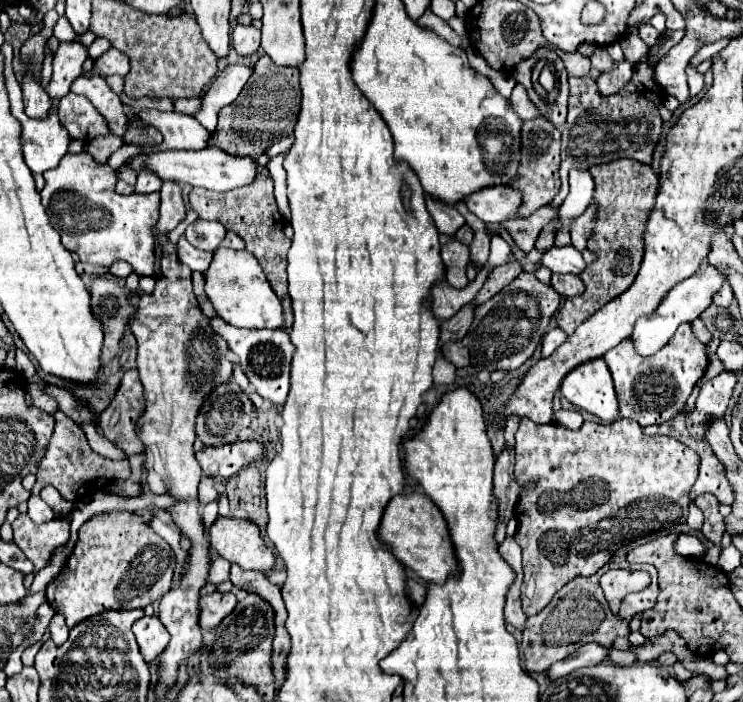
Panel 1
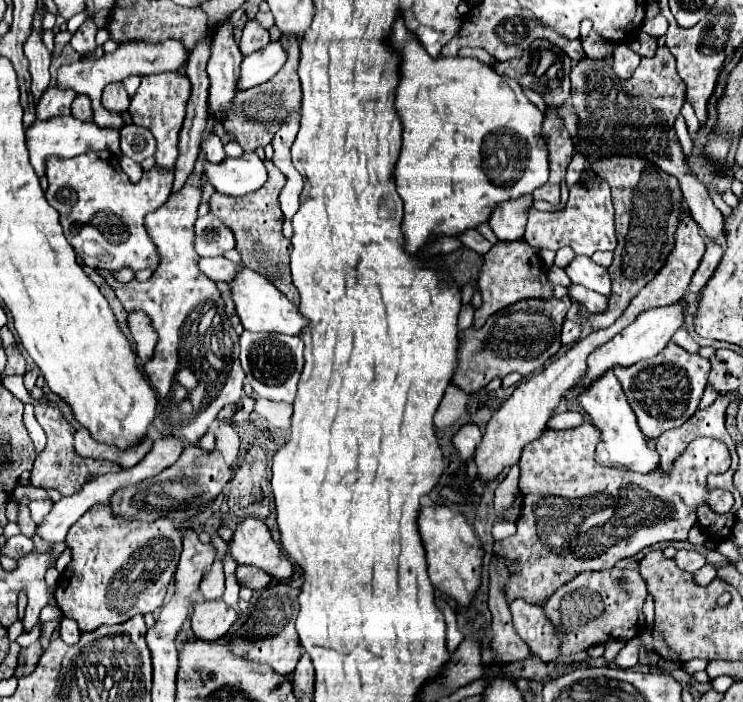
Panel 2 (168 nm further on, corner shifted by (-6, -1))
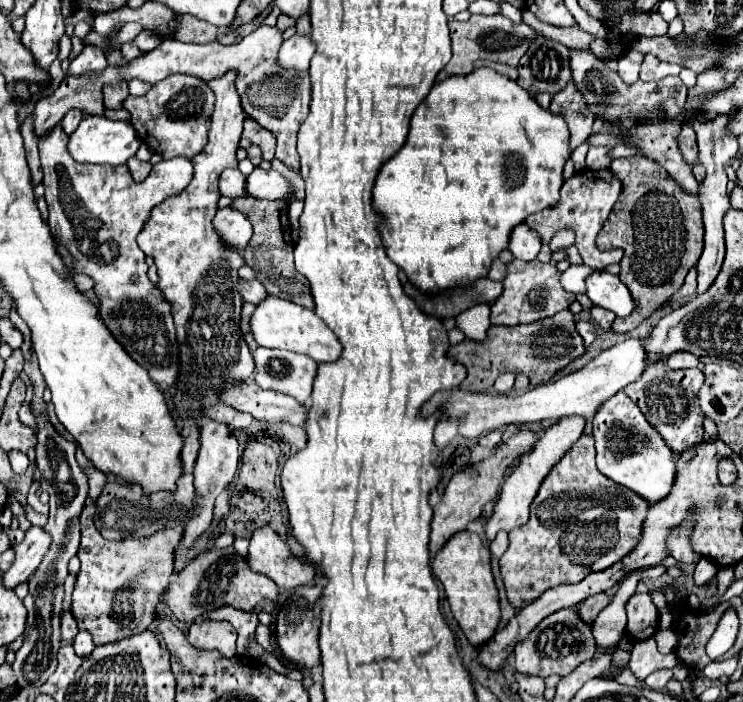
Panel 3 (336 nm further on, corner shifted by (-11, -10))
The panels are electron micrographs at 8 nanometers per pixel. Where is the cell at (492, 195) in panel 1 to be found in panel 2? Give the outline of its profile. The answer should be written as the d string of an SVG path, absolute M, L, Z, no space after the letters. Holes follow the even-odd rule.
M524 195L514 203L502 203L490 217L490 227L500 241L516 241L524 237L526 207L532 205L532 195Z

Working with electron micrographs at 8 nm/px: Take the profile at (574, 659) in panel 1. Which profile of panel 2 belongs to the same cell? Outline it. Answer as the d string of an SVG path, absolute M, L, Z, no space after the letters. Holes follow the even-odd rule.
M636 637L634 641L628 641L626 645L624 645L624 649L618 653L618 657L616 657L616 663L618 663L618 667L622 667L622 669L632 669L636 663L638 663L638 645L640 645L640 639Z

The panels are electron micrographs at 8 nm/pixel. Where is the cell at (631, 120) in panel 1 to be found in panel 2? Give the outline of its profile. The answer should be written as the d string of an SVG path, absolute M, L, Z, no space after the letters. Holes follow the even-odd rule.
M658 47L656 55L652 59L642 59L636 73L626 81L616 79L608 59L596 61L582 57L574 63L570 79L572 103L580 117L578 151L584 153L590 163L602 155L638 155L642 159L650 159L662 167L662 171L680 181L684 203L690 207L690 215L698 227L712 239L724 237L722 213L714 207L706 187L690 171L674 131L674 121L684 105L686 85L678 79L676 59L672 53L666 51L666 47Z

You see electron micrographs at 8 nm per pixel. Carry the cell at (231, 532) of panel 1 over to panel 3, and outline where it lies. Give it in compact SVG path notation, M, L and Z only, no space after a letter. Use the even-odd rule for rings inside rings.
M269 526L253 532L247 564L251 570L271 578L283 590L305 586L315 576L313 566L295 558L289 552L287 544L279 538L279 534L273 532Z

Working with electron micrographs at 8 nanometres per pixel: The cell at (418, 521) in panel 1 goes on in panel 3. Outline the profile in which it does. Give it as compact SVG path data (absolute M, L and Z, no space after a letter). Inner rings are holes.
M469 530L451 536L433 560L433 574L441 580L445 588L445 596L449 600L451 612L459 622L463 634L475 646L489 640L499 622L499 596L489 562L491 562L491 554L487 546L477 534Z

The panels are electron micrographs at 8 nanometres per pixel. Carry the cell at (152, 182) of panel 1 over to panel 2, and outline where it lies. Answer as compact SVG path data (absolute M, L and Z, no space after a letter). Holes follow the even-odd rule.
M168 71L168 73L156 73L142 77L142 83L136 91L136 95L130 97L128 113L132 115L132 121L150 129L156 139L156 163L162 167L172 167L178 157L178 135L186 117L186 103L190 99L190 79L180 71Z

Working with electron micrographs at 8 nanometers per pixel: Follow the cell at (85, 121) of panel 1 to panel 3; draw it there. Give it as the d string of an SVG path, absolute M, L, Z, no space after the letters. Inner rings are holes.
M71 110L71 112L67 112L67 114L65 114L65 118L61 120L65 134L71 134L71 132L79 126L79 122L83 120L83 116L85 116L85 114L83 114L81 110Z

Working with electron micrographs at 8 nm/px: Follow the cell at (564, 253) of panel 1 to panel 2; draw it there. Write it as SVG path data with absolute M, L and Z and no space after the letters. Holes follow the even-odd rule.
M584 255L574 257L570 267L566 267L566 273L572 279L572 283L584 285L586 289L592 289L602 293L604 297L610 297L612 283L610 283L608 269L602 265L596 265L590 257L584 257Z

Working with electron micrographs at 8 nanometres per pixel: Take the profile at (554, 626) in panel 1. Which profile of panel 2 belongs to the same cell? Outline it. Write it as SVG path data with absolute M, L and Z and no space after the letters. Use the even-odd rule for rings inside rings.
M612 567L608 571L580 573L574 581L562 585L544 605L548 619L564 637L564 655L572 651L586 651L592 643L606 643L610 639L630 641L638 637L644 627L642 605L648 595L646 583L638 571Z

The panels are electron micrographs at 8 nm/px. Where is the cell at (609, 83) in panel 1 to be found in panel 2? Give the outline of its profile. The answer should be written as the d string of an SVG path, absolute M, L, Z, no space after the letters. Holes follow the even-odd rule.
M616 43L612 57L614 57L614 71L620 79L630 79L636 67L640 65L640 55L628 49L626 43Z

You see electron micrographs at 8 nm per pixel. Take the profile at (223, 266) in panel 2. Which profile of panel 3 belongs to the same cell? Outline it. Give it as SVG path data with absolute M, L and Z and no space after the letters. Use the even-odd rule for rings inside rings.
M239 278L239 294L243 296L245 302L251 302L251 304L259 304L267 296L261 282L245 280L245 278Z

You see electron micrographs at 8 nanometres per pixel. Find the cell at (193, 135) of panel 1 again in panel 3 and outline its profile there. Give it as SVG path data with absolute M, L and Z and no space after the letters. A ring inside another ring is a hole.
M229 168L219 178L219 192L221 196L229 196L229 198L245 196L245 176L239 170Z

